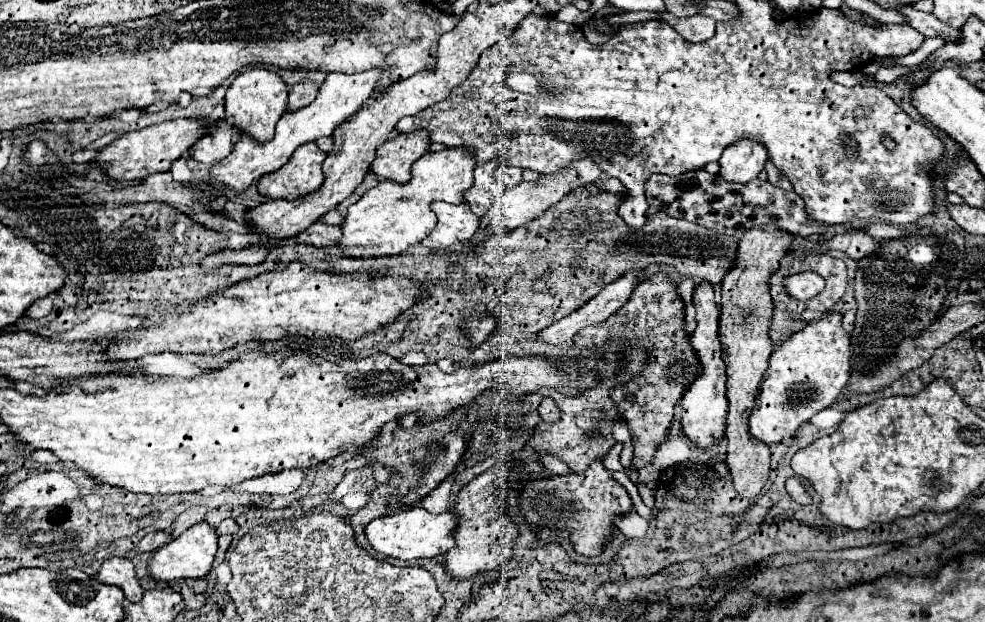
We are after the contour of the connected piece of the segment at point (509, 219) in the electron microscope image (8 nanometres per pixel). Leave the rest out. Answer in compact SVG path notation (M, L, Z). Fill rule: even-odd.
M581 158L581 160L571 162L571 166L559 170L559 172L555 172L555 174L543 174L543 176L539 176L537 182L521 182L521 184L515 186L515 188L507 188L499 198L493 200L491 210L489 210L489 212L485 214L485 218L483 218L483 226L485 226L485 228L491 228L495 234L501 234L501 232L519 228L519 226L523 226L525 222L539 218L541 212L545 212L549 206L557 204L557 202L559 202L565 194L569 194L571 190L581 188L581 186L589 186L589 184L593 184L599 176L601 176L599 166L595 166L595 162L591 162L591 158Z

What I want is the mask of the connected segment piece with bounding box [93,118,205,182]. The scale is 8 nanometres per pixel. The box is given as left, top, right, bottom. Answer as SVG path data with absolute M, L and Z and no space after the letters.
M193 118L169 120L169 122L163 122L157 126L149 126L143 130L121 134L117 140L113 140L101 152L97 152L93 162L99 164L99 168L111 180L117 180L117 182L145 180L149 174L167 172L171 168L171 164L179 156L183 156L203 134L205 134L205 126L201 120L193 120Z

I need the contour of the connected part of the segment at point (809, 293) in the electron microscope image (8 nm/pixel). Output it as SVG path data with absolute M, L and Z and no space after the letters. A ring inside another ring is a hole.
M803 272L803 274L795 274L795 276L785 278L785 286L793 298L805 302L805 300L817 296L825 288L825 280L813 272Z

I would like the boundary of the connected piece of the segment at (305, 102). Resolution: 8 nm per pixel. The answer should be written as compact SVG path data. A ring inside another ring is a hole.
M311 72L305 82L299 82L299 84L293 86L293 90L289 92L289 106L287 106L287 110L295 112L295 110L299 110L303 106L309 106L315 100L317 90L321 86L319 76L321 76L319 72Z

